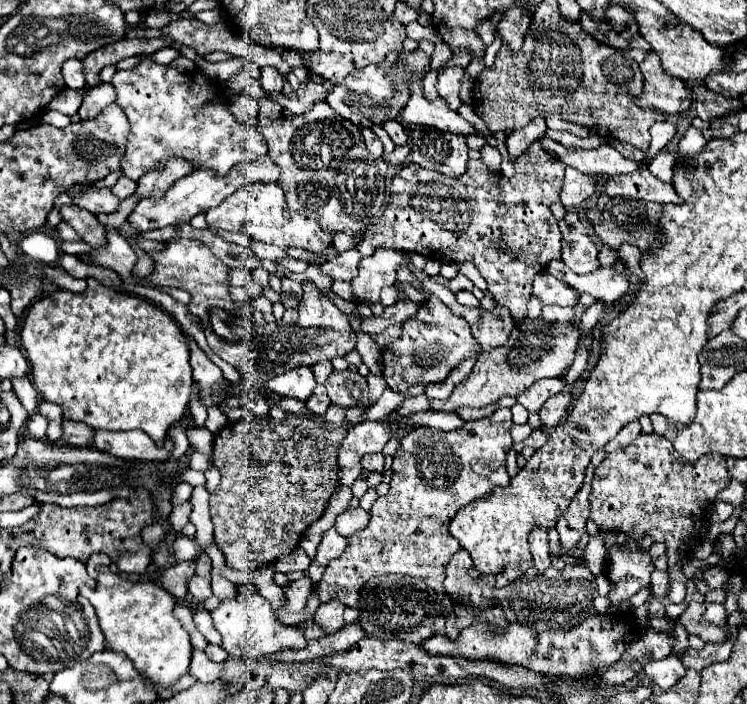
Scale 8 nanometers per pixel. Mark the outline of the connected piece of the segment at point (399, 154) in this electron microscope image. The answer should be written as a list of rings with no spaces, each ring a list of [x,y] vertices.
[[[407,145],[395,146],[395,149],[387,156],[386,160],[393,166],[400,166],[405,162],[409,152],[410,149]]]

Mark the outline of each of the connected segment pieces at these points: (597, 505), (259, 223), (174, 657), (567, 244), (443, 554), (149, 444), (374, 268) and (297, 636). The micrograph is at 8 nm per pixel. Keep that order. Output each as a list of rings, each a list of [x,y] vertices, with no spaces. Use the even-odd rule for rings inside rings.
[[[641,434],[625,450],[605,456],[595,468],[593,494],[591,494],[591,520],[605,530],[619,530],[631,540],[651,536],[653,542],[667,546],[669,558],[669,600],[681,604],[685,598],[687,576],[683,574],[681,560],[689,558],[697,544],[703,542],[701,532],[707,526],[707,506],[731,482],[725,458],[707,454],[695,464],[681,462],[673,444],[659,434]]]
[[[249,184],[237,190],[235,194],[227,196],[213,210],[209,210],[207,222],[211,228],[253,236],[263,244],[275,244],[281,248],[305,248],[311,252],[321,252],[325,246],[331,244],[331,234],[323,234],[317,222],[301,214],[291,214],[289,218],[285,218],[283,208],[285,208],[285,198],[283,198],[283,190],[277,184]]]
[[[109,570],[97,576],[97,588],[91,592],[89,602],[97,610],[101,632],[105,634],[107,648],[125,654],[135,670],[159,686],[173,686],[183,674],[189,672],[193,646],[189,634],[175,618],[175,598],[155,582],[123,580]]]
[[[568,212],[563,220],[559,220],[559,230],[563,234],[563,256],[561,260],[575,272],[587,274],[599,268],[597,262],[597,246],[585,234],[585,226],[577,218],[577,213]]]
[[[497,410],[491,418],[481,418],[475,422],[465,422],[463,430],[457,432],[441,432],[441,430],[425,430],[417,428],[409,438],[403,438],[395,456],[393,456],[393,476],[389,484],[389,492],[379,496],[371,508],[371,520],[365,528],[347,538],[349,546],[345,552],[331,560],[325,568],[321,582],[315,586],[315,594],[321,602],[337,598],[343,606],[357,606],[357,594],[361,586],[375,576],[381,574],[401,574],[401,576],[419,576],[425,580],[429,588],[437,594],[445,596],[443,580],[447,562],[461,550],[461,544],[449,534],[449,522],[455,512],[469,502],[487,496],[495,486],[507,486],[509,474],[505,466],[505,452],[511,446],[509,430],[513,426],[511,410]]]
[[[95,430],[93,446],[97,450],[117,454],[119,458],[137,458],[137,460],[165,460],[173,452],[171,438],[167,438],[165,446],[159,448],[143,430],[129,430],[129,432]]]
[[[383,248],[377,249],[373,256],[361,260],[358,276],[351,280],[353,294],[359,298],[357,302],[367,306],[377,304],[381,288],[397,282],[397,268],[411,264],[410,254]]]
[[[255,590],[249,592],[239,592],[235,598],[227,598],[219,604],[217,610],[211,612],[215,628],[223,636],[223,650],[235,658],[235,656],[245,656],[245,658],[261,658],[265,654],[277,652],[281,648],[303,648],[307,640],[303,638],[303,632],[297,626],[281,626],[275,620],[273,608],[269,602],[257,594]]]

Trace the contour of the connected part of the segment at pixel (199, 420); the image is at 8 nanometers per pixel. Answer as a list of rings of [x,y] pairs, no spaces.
[[[193,384],[193,388],[191,388],[191,402],[189,402],[189,406],[191,406],[191,414],[193,414],[193,420],[195,420],[195,426],[197,428],[205,428],[207,408],[199,400],[199,388],[197,388],[197,384]]]

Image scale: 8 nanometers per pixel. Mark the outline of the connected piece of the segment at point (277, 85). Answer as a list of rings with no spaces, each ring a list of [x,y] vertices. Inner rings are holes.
[[[273,66],[261,68],[261,84],[265,92],[281,92],[283,90],[283,76]]]

